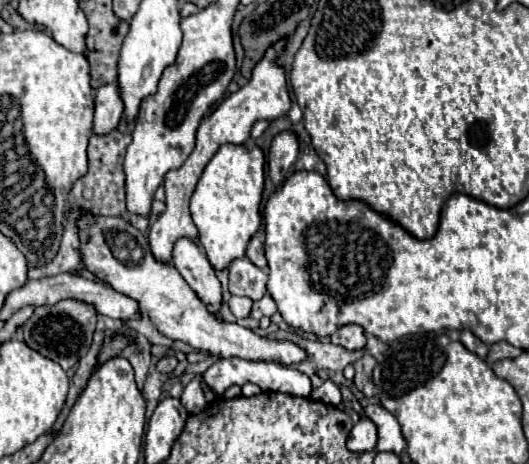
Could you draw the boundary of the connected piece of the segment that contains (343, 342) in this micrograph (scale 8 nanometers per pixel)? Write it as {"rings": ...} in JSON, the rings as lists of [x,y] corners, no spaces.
{"rings":[[[347,324],[347,326],[341,326],[333,336],[331,336],[331,342],[337,344],[337,346],[343,346],[347,350],[363,350],[365,346],[365,330],[357,324]]]}

